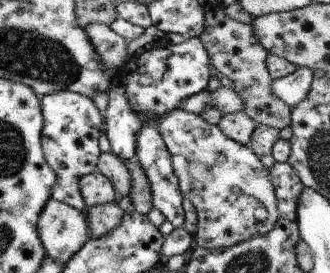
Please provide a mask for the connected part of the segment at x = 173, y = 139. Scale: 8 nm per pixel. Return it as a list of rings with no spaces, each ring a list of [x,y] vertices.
[[[183,109],[160,117],[145,113],[145,119],[157,127],[171,155],[181,194],[197,210],[199,223],[193,237],[198,248],[228,249],[273,229],[279,213],[270,172],[249,145],[240,145],[226,137],[218,125],[205,123],[201,115]]]

